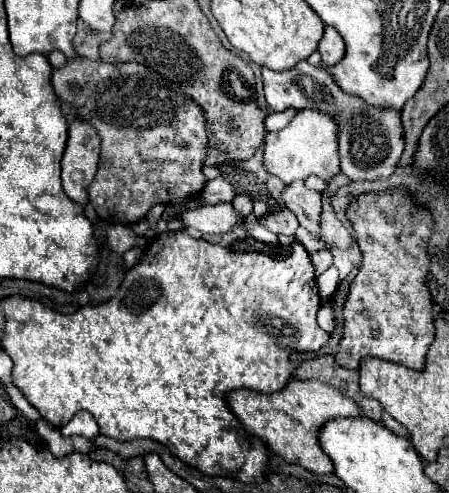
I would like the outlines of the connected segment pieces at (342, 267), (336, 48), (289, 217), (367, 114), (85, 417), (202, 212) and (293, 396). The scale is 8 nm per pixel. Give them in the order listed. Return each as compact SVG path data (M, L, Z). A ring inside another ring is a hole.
M356 243L352 245L350 251L334 251L334 267L340 273L340 281L354 269L360 265L360 251L356 247Z
M324 27L324 35L318 43L318 51L326 65L334 65L344 57L344 41L334 27Z
M280 209L270 213L268 219L262 219L262 225L270 229L272 233L282 233L282 235L294 235L298 229L298 219L292 211Z
M306 61L296 63L288 71L272 71L262 69L264 93L268 107L272 111L284 111L288 107L296 109L320 109L336 117L340 123L340 167L342 173L352 181L374 181L380 177L390 177L398 165L398 159L404 149L402 131L400 131L400 111L384 111L368 107L362 99L342 95L342 91L334 85L332 77L320 69L312 67Z
M88 411L76 413L72 417L72 421L62 427L62 437L72 437L72 435L82 435L86 439L96 439L100 435L96 419Z
M230 203L184 211L178 217L186 229L194 227L196 231L206 233L206 235L224 235L238 223L238 217Z
M290 379L282 391L276 393L258 393L252 389L236 389L226 393L226 403L236 419L242 423L246 433L258 437L268 445L268 451L280 455L288 463L296 463L312 473L324 475L332 473L332 461L318 447L316 433L324 421L336 417L358 417L360 409L344 395L334 391L320 381L298 381Z

